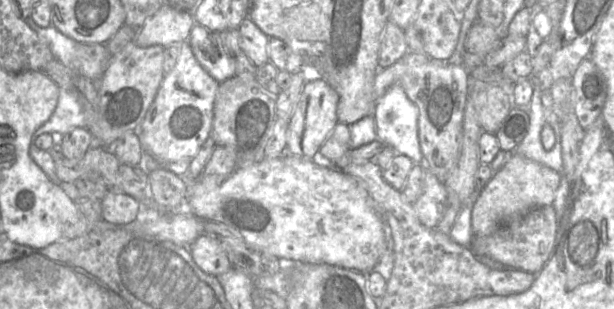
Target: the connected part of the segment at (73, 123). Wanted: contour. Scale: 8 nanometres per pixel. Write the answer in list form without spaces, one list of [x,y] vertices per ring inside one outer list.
[[[59,88],[58,102],[53,114],[34,132],[32,140],[35,141],[44,133],[64,135],[75,127],[87,127],[82,108],[74,94],[64,88]]]

